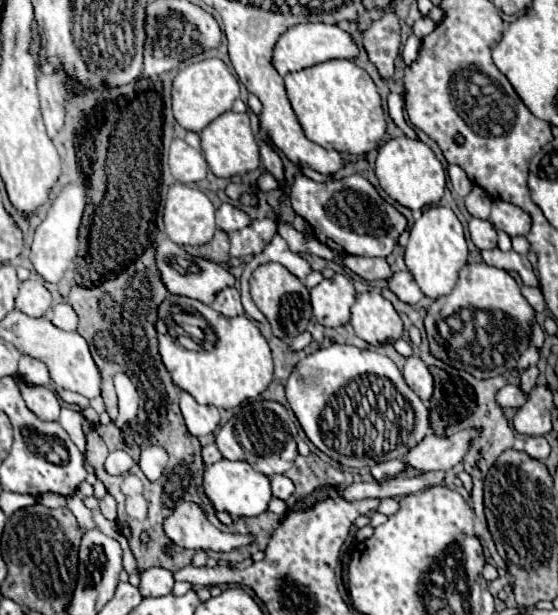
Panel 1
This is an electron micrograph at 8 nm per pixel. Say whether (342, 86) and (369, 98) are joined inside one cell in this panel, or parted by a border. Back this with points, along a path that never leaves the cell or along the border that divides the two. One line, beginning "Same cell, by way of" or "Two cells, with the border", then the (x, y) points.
Same cell, by way of (357, 92)

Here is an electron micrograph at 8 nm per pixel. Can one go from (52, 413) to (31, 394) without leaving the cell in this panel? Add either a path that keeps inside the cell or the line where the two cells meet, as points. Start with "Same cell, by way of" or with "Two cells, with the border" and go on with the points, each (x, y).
Same cell, by way of (41, 405)

